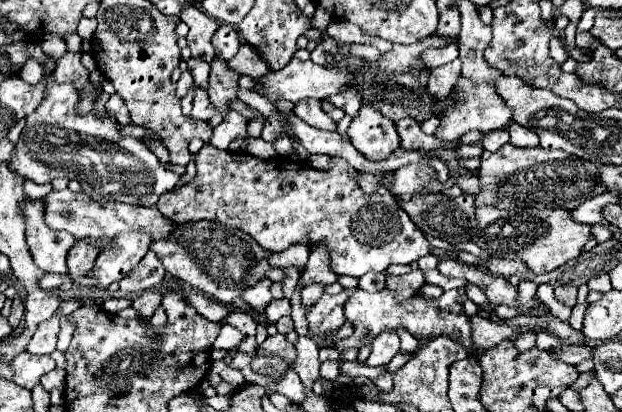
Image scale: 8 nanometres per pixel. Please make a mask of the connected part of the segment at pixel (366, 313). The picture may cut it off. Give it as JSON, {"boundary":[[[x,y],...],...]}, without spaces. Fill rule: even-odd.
{"boundary":[[[355,289],[345,303],[345,317],[347,321],[353,323],[355,333],[347,341],[337,343],[337,351],[345,351],[347,347],[369,345],[383,329],[399,329],[399,327],[405,327],[417,339],[449,335],[449,337],[457,337],[465,345],[471,345],[471,323],[469,317],[463,313],[463,305],[457,301],[457,297],[459,297],[457,291],[445,291],[435,301],[423,299],[419,295],[413,295],[407,301],[397,301],[395,293],[391,293],[389,289],[381,289],[377,293]]]}

